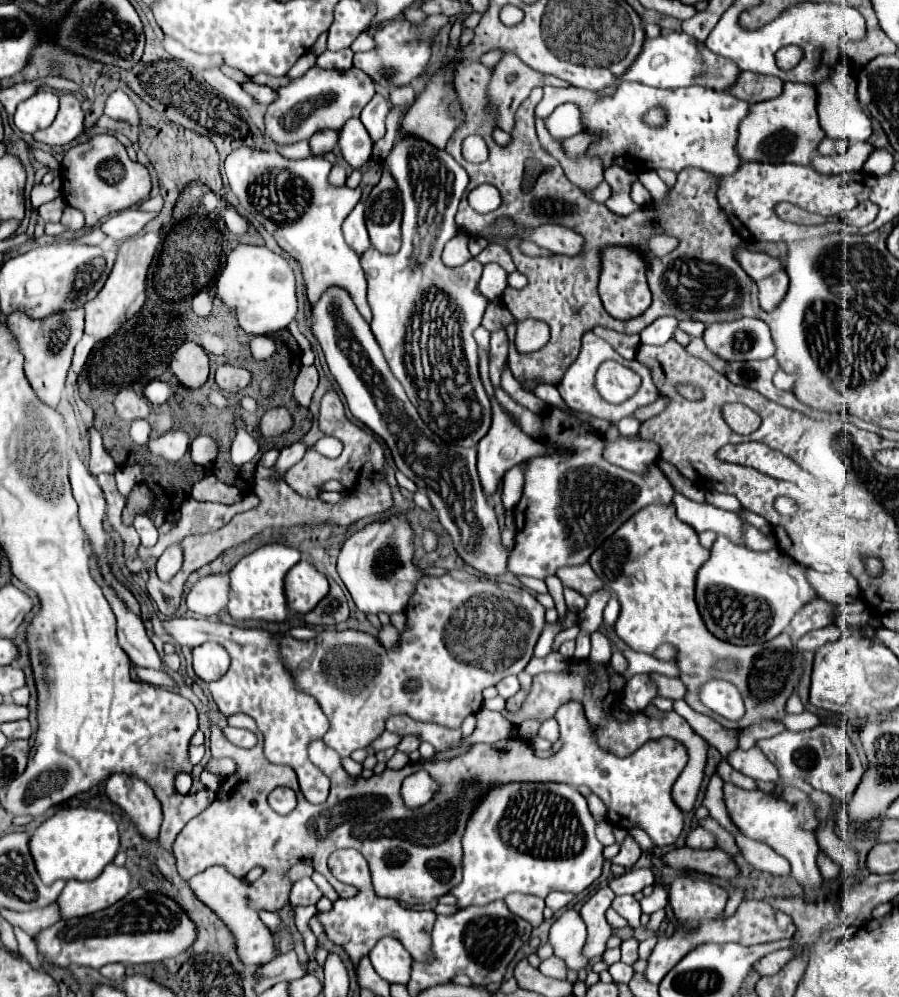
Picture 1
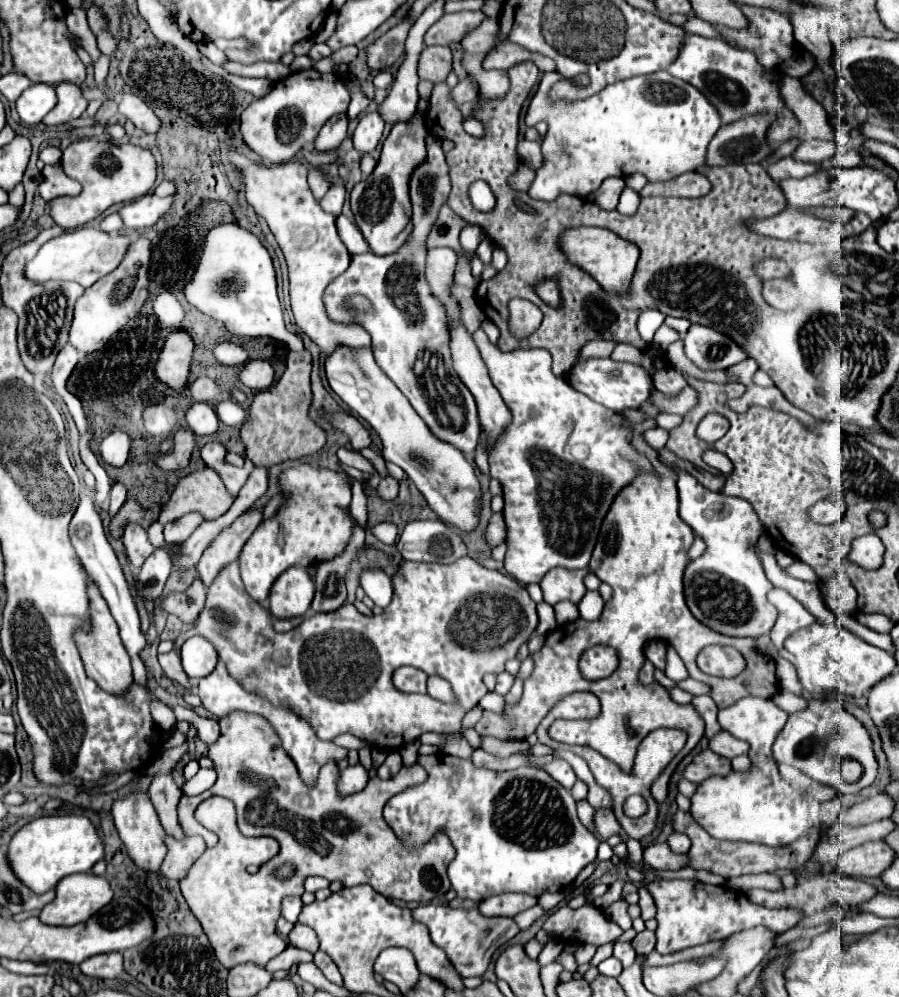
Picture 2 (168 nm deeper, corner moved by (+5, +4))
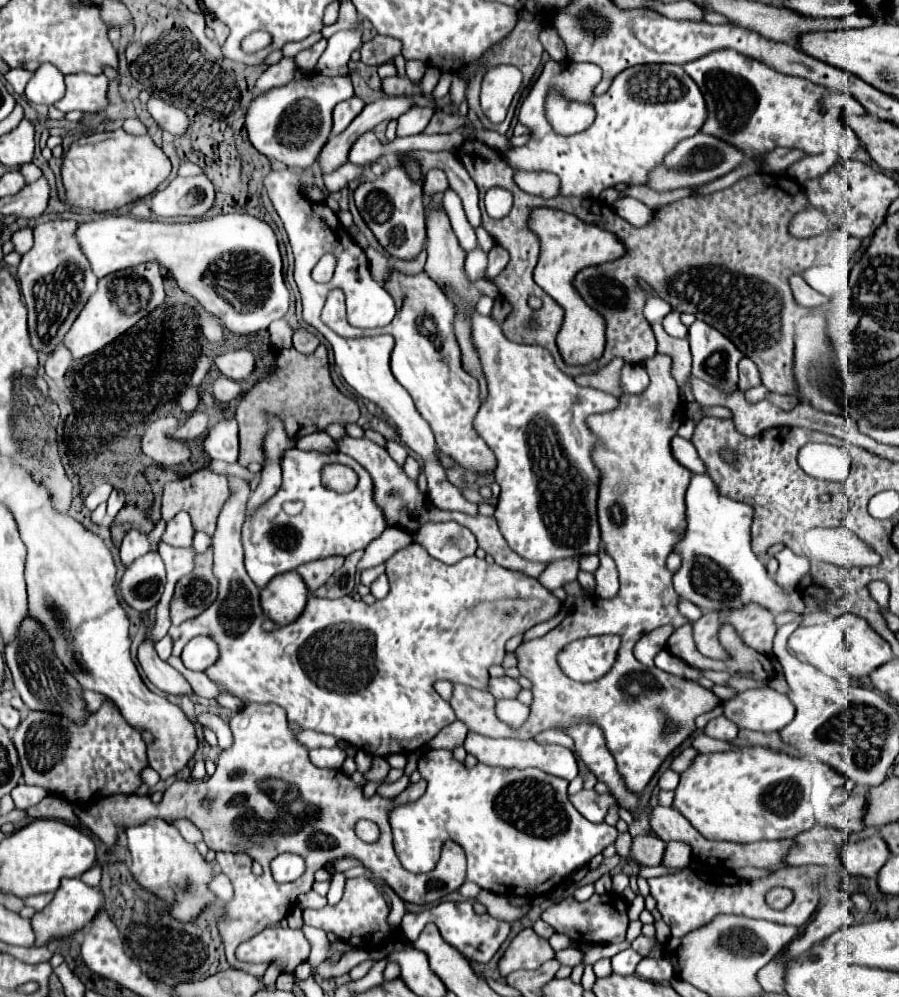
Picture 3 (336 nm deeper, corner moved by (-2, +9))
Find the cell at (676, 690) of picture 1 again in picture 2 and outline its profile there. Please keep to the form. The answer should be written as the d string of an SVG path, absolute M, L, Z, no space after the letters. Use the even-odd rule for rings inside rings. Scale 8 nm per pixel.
M684 679L684 681L680 681L678 683L678 687L680 689L684 689L684 691L688 691L688 693L692 693L694 697L696 695L708 695L710 693L710 687L708 685L704 685L704 683L698 683L698 681L694 681L694 679Z

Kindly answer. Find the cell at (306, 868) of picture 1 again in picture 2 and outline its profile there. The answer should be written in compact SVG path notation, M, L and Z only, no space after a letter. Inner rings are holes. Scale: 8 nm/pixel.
M309 876L304 882L304 888L306 892L315 893L317 890L328 888L329 881L322 877Z

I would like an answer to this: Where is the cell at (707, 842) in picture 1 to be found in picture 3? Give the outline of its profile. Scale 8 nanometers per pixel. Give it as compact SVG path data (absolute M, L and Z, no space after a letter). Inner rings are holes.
M669 842L661 862L667 870L681 870L691 864L691 848L683 842Z

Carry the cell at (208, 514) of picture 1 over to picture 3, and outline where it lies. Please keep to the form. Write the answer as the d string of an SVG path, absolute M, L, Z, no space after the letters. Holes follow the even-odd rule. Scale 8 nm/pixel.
M179 512L175 514L169 522L167 522L167 530L161 538L165 544L177 546L177 548L189 548L193 542L193 526L191 526L191 518L187 512Z

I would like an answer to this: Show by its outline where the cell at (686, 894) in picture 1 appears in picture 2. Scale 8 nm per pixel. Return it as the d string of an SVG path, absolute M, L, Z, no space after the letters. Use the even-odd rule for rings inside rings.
M656 879L648 883L648 891L652 893L658 913L658 929L656 929L656 951L660 955L670 955L712 939L726 939L734 933L752 927L766 927L774 933L784 933L800 923L800 913L794 909L766 909L752 903L744 893L724 887L706 885L700 881L684 881L684 879Z

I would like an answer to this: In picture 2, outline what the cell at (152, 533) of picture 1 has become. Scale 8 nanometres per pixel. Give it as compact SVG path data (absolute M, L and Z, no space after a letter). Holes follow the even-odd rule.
M128 523L124 529L124 547L126 547L126 555L128 561L134 569L140 569L142 563L146 561L146 557L154 551L152 543L148 541L148 533L140 523Z

